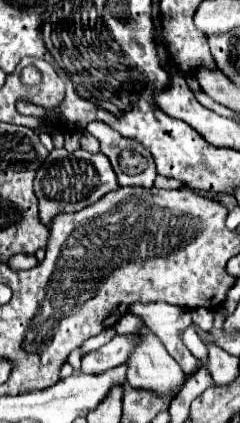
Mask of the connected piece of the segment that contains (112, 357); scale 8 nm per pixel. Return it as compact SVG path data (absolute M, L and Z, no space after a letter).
M132 332L132 334L116 334L108 344L104 344L102 348L88 352L82 358L82 372L88 374L98 374L104 372L112 366L120 366L128 360L128 356L132 354L132 350L142 342L142 336Z

